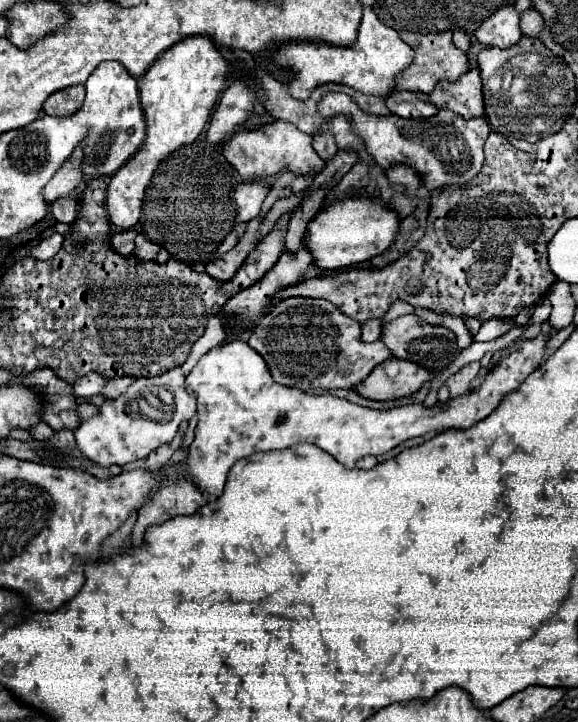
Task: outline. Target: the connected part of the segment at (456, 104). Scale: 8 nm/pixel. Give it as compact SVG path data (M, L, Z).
M471 69L459 83L439 83L429 97L437 109L455 111L465 119L485 117L479 69Z

